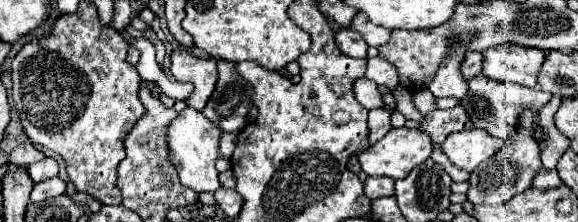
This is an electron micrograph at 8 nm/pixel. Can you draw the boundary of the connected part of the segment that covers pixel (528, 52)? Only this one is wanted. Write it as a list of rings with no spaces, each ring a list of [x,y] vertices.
[[[501,44],[483,52],[483,74],[499,82],[515,82],[533,88],[545,52],[517,44]]]

